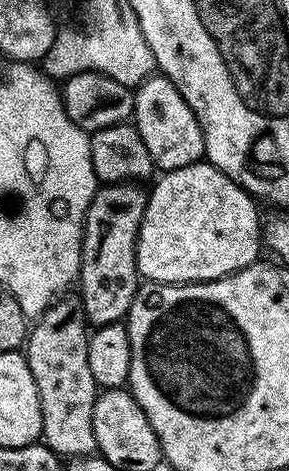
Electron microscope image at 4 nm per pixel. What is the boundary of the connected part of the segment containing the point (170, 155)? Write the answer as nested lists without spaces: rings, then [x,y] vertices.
[[[153,74],[135,89],[136,111],[134,123],[142,142],[146,142],[146,150],[150,150],[150,158],[157,169],[173,172],[176,168],[199,164],[205,159],[204,135],[202,126],[186,106],[186,98],[178,94],[178,90],[167,78]]]

